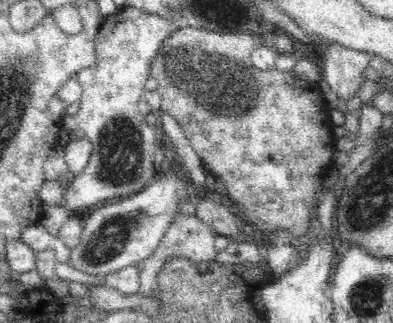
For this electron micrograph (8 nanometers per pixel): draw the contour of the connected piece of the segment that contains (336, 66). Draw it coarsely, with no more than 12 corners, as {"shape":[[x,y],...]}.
{"shape":[[327,43],[320,75],[339,100],[366,81],[366,52]]}

